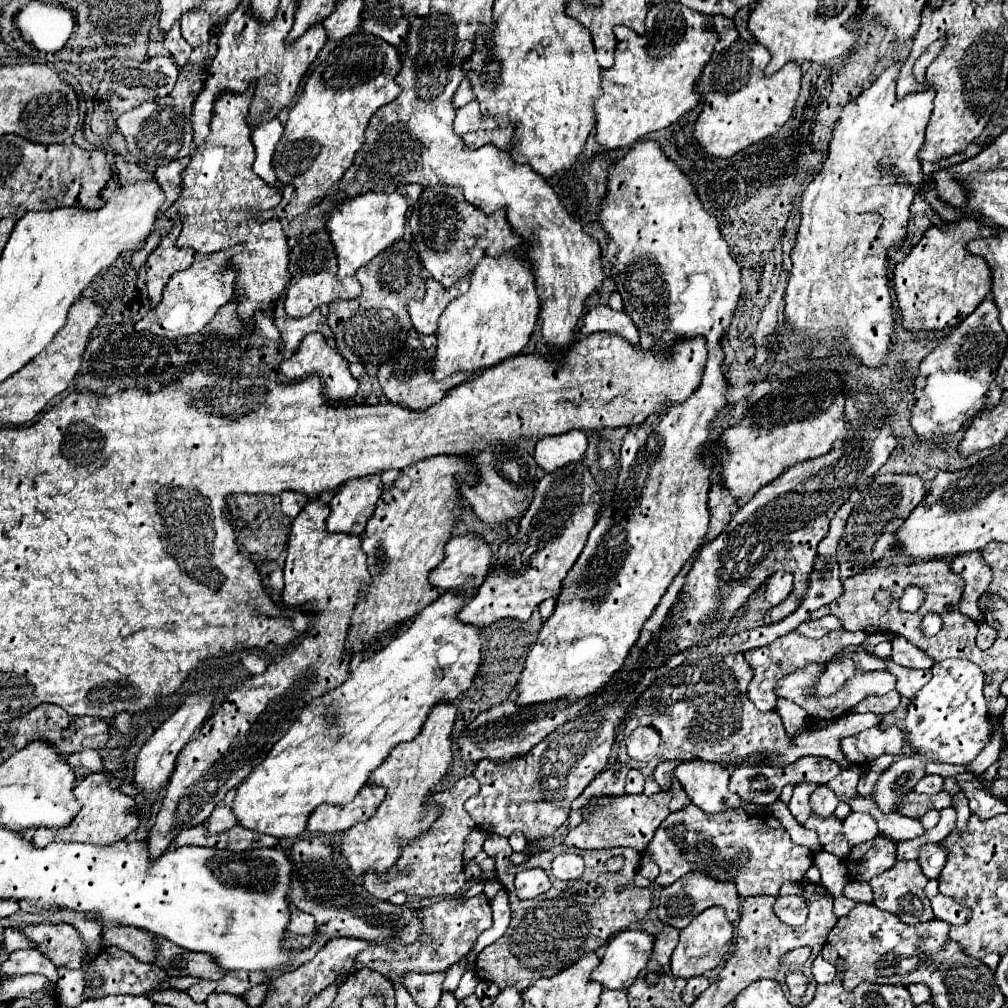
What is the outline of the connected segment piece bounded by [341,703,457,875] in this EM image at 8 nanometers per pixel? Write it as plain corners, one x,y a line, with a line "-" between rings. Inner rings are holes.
443,703
433,707
433,713
423,725
423,733
419,733
413,741
401,743
393,749
389,759
371,773
369,783
383,785
387,789
385,799
381,801
377,815
373,815
363,825
355,825
343,833
341,839
341,853
349,861
355,875
367,873
373,869
375,873
385,873
385,869
391,869
391,865
399,857
399,847
405,841
413,841
413,837
419,837
423,829
429,829
429,825
439,817
441,807
427,807
427,795
431,787
435,787
449,771
453,757
451,757
451,729
455,721
457,709
451,703

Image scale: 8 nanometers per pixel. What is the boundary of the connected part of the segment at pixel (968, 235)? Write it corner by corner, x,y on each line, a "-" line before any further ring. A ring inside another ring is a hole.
973,217
959,219
955,223
935,225
925,231
923,239
911,249
911,253
895,265
893,287
897,305
903,315
903,325
913,335
925,331
949,331
971,315
977,305
991,291
991,269
979,255
967,251
967,243
973,239
989,237
995,229
983,225

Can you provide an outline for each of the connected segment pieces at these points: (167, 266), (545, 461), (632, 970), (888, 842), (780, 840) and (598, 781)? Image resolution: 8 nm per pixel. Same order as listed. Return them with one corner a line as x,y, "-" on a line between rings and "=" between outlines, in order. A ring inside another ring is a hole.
177,225
167,237
161,239
159,247
149,255
145,271
147,271
147,291
153,305
161,301
163,289
173,273
187,269
193,263
195,251
189,247
177,247
177,235
181,225
=
569,431
563,435
551,435
539,439
533,457
545,473
551,473
567,463
581,461
585,449
587,449
587,435
583,431
=
625,929
611,939
607,951
593,971
593,979
605,989
629,989
639,971
647,965
655,937
645,931
=
875,837
865,845
857,845
851,855
845,859
849,865
849,875
855,875
855,881
869,881
871,877
887,871
895,863
895,841
887,837
=
689,803
673,811
657,829
647,847
651,861
659,865
657,885
667,887
689,871
707,871
719,881
735,881
741,897
779,895
779,887
787,881
801,881
813,865
811,849
795,845
787,829
769,813
751,815
743,809
727,809
707,815
=
613,765
609,771
603,771
595,777
595,781
581,793
581,797
577,797
577,801
573,801
573,809
569,815
569,827
577,827
583,821
581,809
589,805
591,799
599,799
599,797
619,797
625,793
625,777
629,773
629,767
625,765

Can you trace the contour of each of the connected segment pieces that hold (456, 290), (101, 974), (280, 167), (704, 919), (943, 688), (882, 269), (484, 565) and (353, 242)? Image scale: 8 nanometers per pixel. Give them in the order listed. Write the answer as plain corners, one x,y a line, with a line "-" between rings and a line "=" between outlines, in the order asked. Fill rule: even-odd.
427,279
427,293
421,299
421,303
411,303
407,307
417,333
421,333
421,335
435,333
437,331
437,321
439,321
441,313
445,311
445,307
455,297
467,293
467,289
469,289
469,279
461,279
459,283
455,283
449,289
445,289
435,279
=
105,947
85,970
85,989
83,993
84,1000
97,999
97,997
105,997
107,995
143,995
149,989
161,989
161,981
167,977
167,973
157,967
157,965
149,965
149,963
141,963
139,959
135,959
133,955
117,949
117,947
-
99,977
103,983
97,989
91,988
94,978
=
343,41
337,45
327,59
313,69
313,73
307,77
307,83
303,87
303,93
299,101
291,107
289,119
285,123
283,137
277,145
277,153
273,159
273,167
277,173
277,179
285,183
283,187
283,199
281,203
271,211
257,213
259,219
295,219
301,213
305,213
309,207
317,205
331,189
333,183
337,183
343,173
351,167
357,151
365,143
365,127
371,119
371,115
391,103
399,97
401,87
395,83
395,75
401,71
401,59
393,45
387,41
-
343,65
349,65
351,69
341,69
=
723,907
705,909
701,915
697,915
697,919
691,925
687,925
681,931
679,945
675,947
673,957
671,957
671,973
675,977
683,977
683,979
689,979
695,975
705,975
707,971
715,969
721,963
723,955
731,947
731,941
733,941
733,925
729,923
725,909
=
945,659
931,667
931,681
925,689
919,689
907,707
905,715
905,739
911,743
913,753
899,757
877,781
873,793
881,811
895,811
901,795
909,793
923,777
927,761
941,761
951,765
971,765
975,757
991,741
989,711
983,697
983,671
969,659
=
901,63
885,69
843,107
827,161
803,193
803,221
791,253
793,271
785,291
791,331
813,335
819,341
813,357
825,357
833,347
831,335
843,331
851,341
851,355
877,369
889,355
893,339
887,251
905,239
909,205
923,183
917,153
935,99
935,89
929,87
899,101
895,91
899,69
-
895,168
903,173
903,183
895,181
891,173
=
467,533
463,537
453,537
447,545
445,545
445,561
431,571
431,577
429,577
429,583
439,587
441,591
461,591
461,593
467,593
471,595
473,589
477,589
489,569
491,569
491,547
485,543
483,537
479,537
477,533
=
367,191
363,195
349,197
343,203
335,205
333,211
329,213
325,229
337,253
339,263
337,279
355,275
355,271
361,265
367,265
377,253
387,249
393,241
401,239
405,229
405,213
407,213
407,201
397,191
395,193

